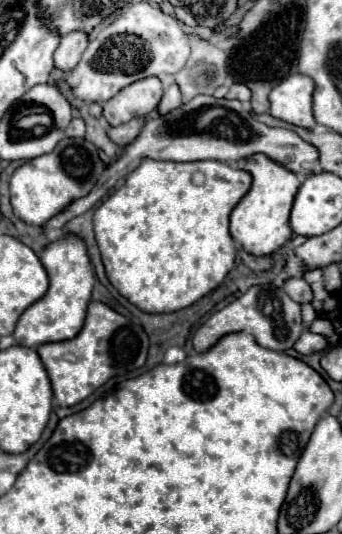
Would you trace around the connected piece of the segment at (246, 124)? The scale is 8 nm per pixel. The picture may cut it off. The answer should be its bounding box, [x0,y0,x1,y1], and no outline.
[43,95,317,229]

